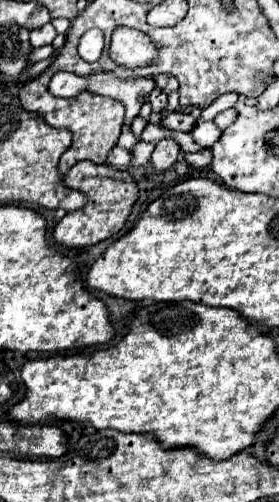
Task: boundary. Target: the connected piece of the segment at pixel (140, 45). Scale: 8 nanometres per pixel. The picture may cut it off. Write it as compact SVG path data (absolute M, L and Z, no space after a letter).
M117 27L111 36L110 56L114 62L128 68L150 64L156 56L156 46L148 36L136 29Z

